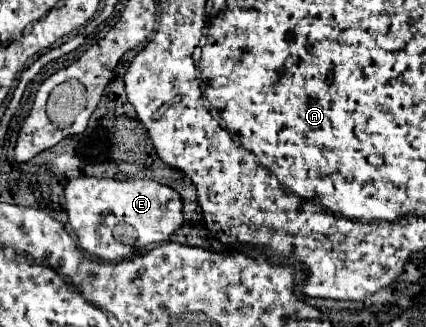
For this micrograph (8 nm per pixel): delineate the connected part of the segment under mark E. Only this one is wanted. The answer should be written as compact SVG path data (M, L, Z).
M75 177L65 185L65 207L79 245L105 261L129 259L147 247L167 241L183 225L181 195L151 179Z

